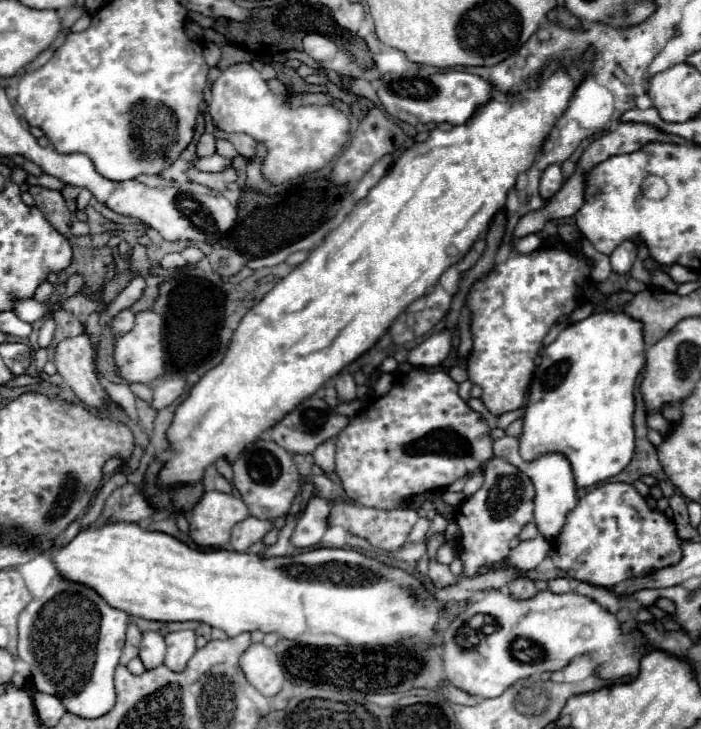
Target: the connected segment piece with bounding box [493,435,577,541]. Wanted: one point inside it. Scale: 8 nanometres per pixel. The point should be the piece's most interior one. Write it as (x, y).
(551, 473)

